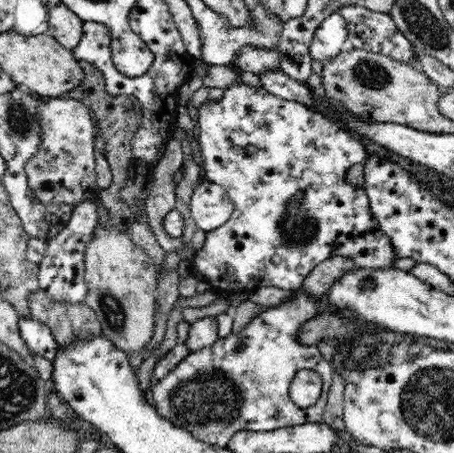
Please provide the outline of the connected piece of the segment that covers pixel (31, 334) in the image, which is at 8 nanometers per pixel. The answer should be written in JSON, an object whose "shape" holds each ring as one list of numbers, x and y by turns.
{"shape":[[21,318,19,330,31,351,35,351,37,355,41,355,49,361,55,359,59,344,55,341,55,337,47,325,33,319]]}

